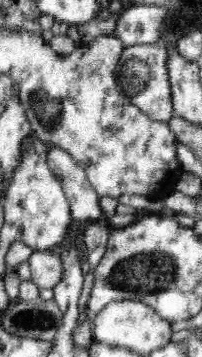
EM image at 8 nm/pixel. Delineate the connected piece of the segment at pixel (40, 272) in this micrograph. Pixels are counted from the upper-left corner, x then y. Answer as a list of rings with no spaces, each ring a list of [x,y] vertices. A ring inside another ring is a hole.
[[[33,251],[28,263],[31,269],[31,280],[39,289],[54,289],[62,275],[64,275],[64,266],[57,251]]]

